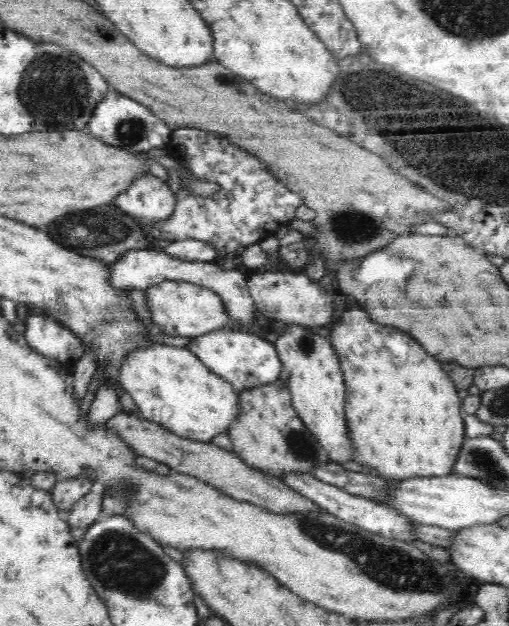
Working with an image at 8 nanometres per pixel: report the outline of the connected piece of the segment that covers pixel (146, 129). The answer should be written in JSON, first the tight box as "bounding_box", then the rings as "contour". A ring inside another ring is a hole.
{"bounding_box":[89,89,174,154],"contour":[[[110,89],[105,97],[97,103],[89,124],[90,130],[92,130],[90,134],[100,138],[102,142],[108,142],[110,146],[128,152],[143,154],[152,148],[165,148],[174,131],[166,126],[160,118],[157,118],[147,106],[113,89]]]}

